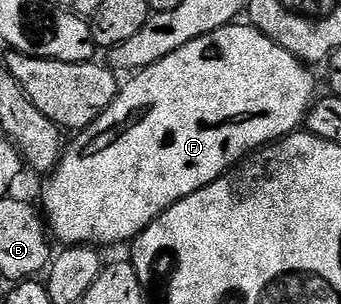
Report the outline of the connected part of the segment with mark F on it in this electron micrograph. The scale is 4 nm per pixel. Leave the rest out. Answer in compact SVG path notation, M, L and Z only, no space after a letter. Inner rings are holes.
M235 22L226 28L212 30L212 34L204 34L204 38L196 38L180 46L180 50L168 54L168 58L160 58L160 62L133 73L127 79L130 81L127 84L125 81L119 87L118 96L104 110L104 114L100 114L100 118L96 118L96 122L92 122L87 128L81 129L75 135L78 137L63 147L60 162L53 172L49 173L47 180L50 181L42 192L40 208L53 239L63 240L61 243L66 246L103 246L102 244L122 244L125 240L126 243L133 241L134 237L139 236L156 217L164 214L164 210L176 206L176 202L188 198L188 194L196 194L196 190L216 182L216 178L230 171L239 160L258 151L259 148L273 144L275 140L289 136L291 132L299 131L303 127L310 105L316 99L314 76L310 72L313 71L301 60L288 54L288 50L276 46L272 38L268 38L257 28L246 22Z

